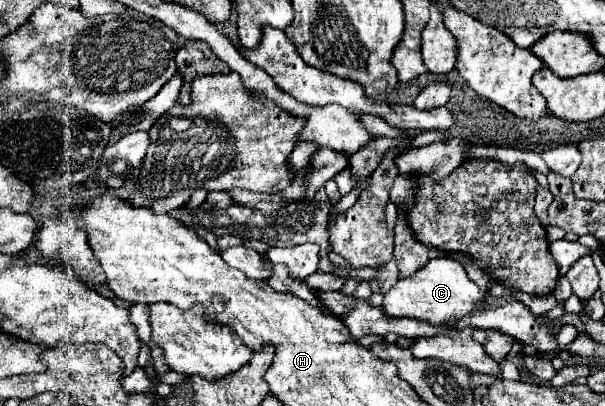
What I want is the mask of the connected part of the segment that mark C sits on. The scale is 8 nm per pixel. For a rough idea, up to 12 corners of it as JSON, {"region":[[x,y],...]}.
{"region":[[449,258],[383,294],[383,312],[433,324],[487,298]]}

